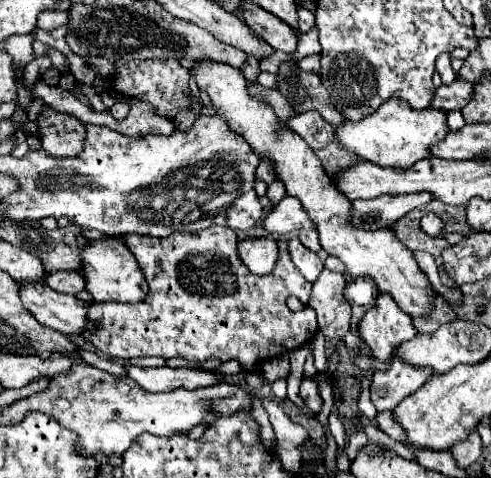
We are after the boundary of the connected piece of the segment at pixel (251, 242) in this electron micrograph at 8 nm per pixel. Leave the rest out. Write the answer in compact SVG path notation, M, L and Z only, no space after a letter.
M247 237L237 243L239 257L255 275L267 275L277 261L277 243L273 237Z

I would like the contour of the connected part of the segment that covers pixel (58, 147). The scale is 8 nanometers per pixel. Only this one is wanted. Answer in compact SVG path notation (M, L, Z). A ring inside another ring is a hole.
M45 107L39 115L39 129L43 149L49 155L73 157L81 153L85 141L85 125L77 117Z

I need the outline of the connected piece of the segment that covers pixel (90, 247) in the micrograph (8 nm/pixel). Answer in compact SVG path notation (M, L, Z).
M109 235L105 239L89 241L81 249L81 273L85 277L85 289L93 295L93 301L121 301L137 303L147 297L147 281L133 259L133 253L123 243L121 235Z

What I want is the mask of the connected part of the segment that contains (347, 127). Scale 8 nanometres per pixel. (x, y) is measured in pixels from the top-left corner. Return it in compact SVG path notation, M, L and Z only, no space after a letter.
M403 99L385 101L373 115L367 115L361 121L345 121L335 129L335 137L341 147L359 155L361 159L379 165L379 167L411 167L415 161L429 157L429 149L437 145L447 135L447 115L439 109L411 109Z

